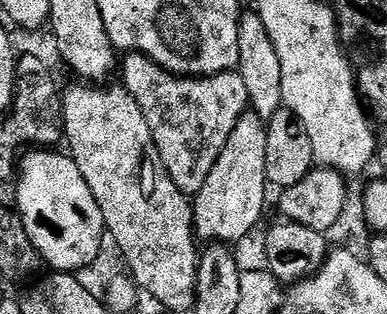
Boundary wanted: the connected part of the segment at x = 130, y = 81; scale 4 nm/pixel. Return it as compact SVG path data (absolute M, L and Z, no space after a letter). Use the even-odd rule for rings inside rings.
M129 53L120 64L119 75L125 78L123 85L131 97L135 97L139 109L143 109L147 125L151 125L155 149L159 149L159 157L171 181L175 181L183 194L197 195L211 169L215 169L215 161L219 161L219 153L223 153L223 145L227 145L235 121L250 110L247 85L241 72L234 69L208 75L205 79L172 75L146 55Z

